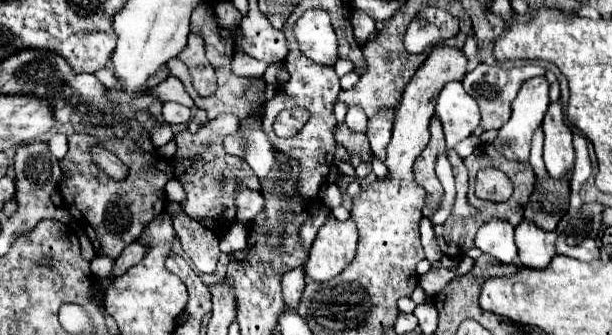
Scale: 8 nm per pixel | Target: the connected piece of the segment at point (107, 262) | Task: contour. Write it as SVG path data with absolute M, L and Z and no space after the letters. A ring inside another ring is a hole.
M97 256L97 258L91 262L91 272L93 272L97 278L107 276L111 268L113 268L113 260L111 260L111 258L105 258L105 256Z

